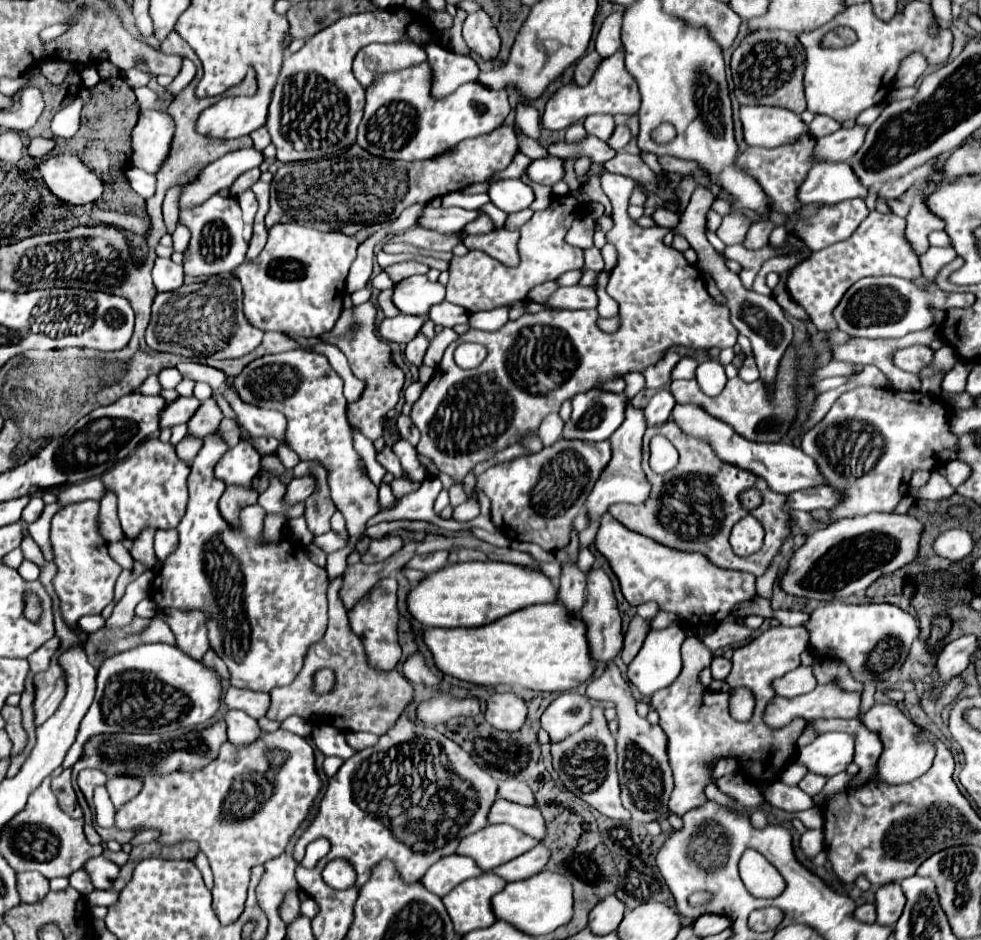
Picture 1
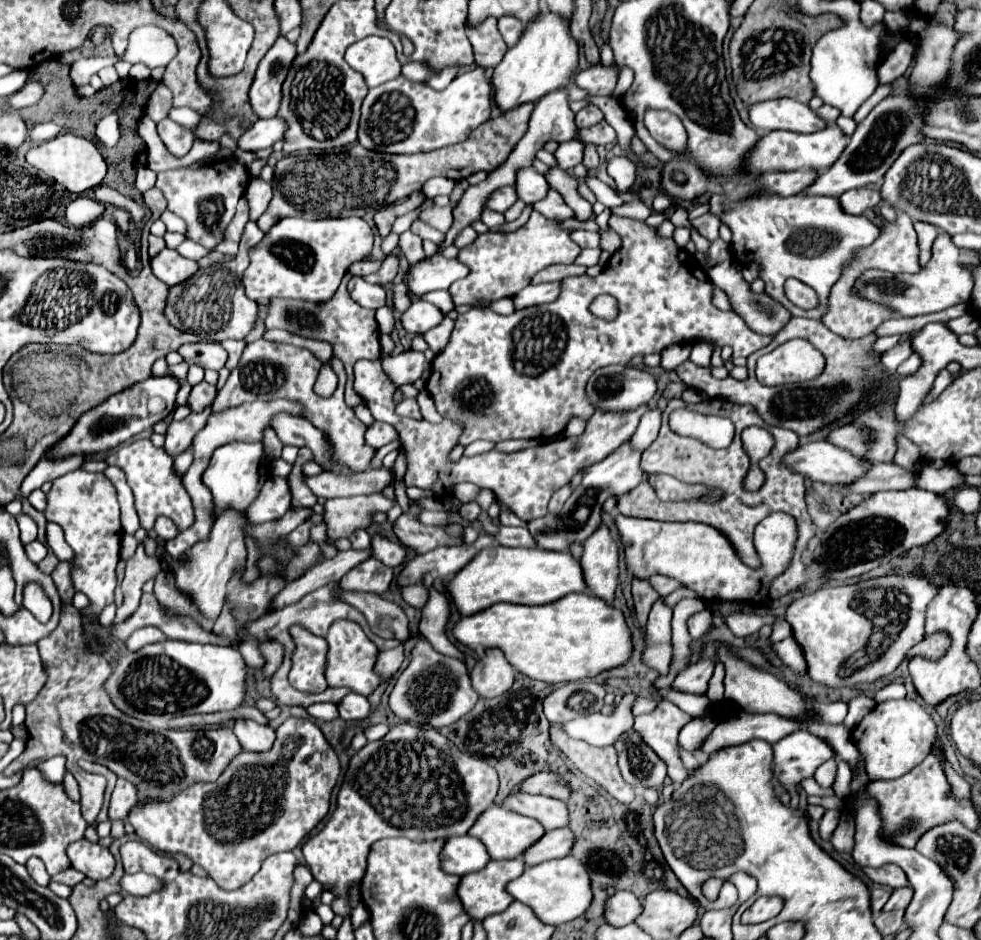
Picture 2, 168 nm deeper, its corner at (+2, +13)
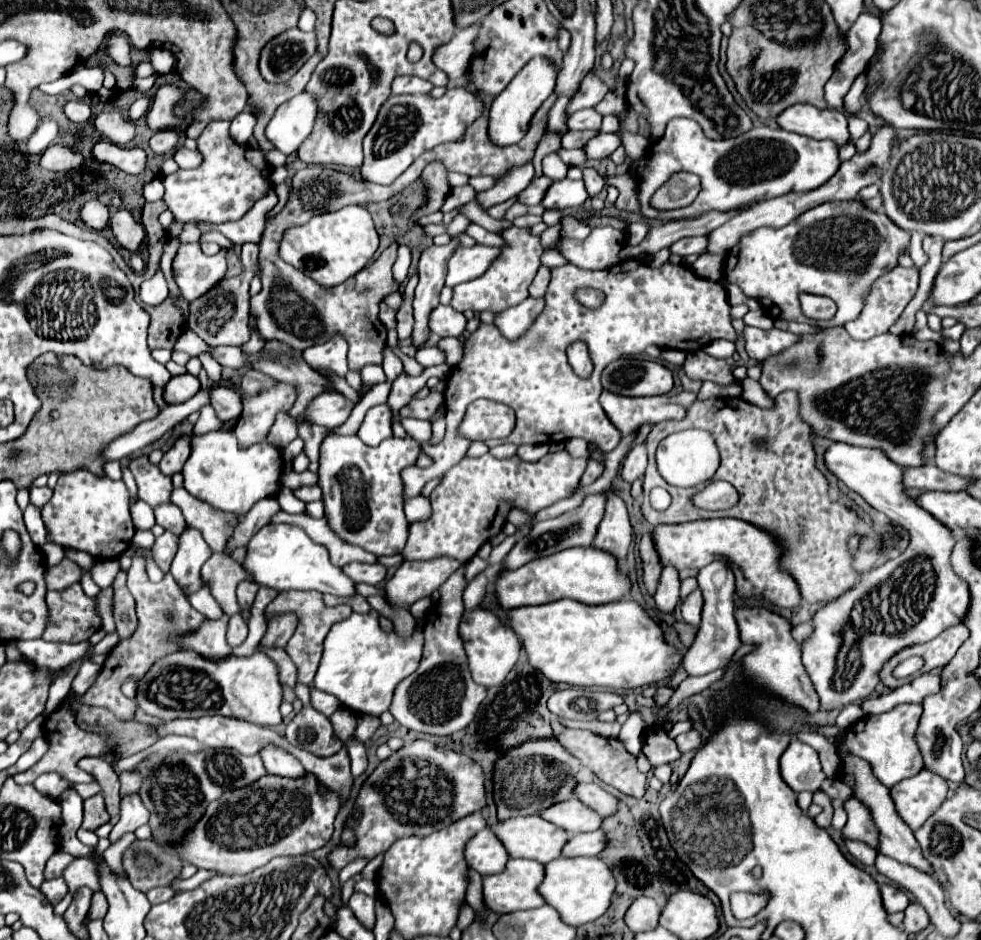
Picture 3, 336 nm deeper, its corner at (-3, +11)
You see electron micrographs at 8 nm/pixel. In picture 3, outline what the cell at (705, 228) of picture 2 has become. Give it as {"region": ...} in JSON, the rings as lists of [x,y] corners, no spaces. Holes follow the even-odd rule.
{"region":[[[686,237],[686,239],[680,239],[678,243],[674,243],[670,247],[670,253],[676,253],[680,257],[686,257],[686,255],[700,255],[708,245],[708,239],[706,237]]]}

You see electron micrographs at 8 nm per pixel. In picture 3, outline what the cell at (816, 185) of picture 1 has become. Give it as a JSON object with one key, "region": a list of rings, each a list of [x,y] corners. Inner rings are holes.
{"region":[[[710,211],[708,215],[696,217],[696,219],[682,219],[682,221],[668,221],[662,225],[652,225],[644,241],[636,247],[636,253],[640,255],[654,255],[656,251],[670,247],[678,239],[694,237],[694,235],[706,235],[708,231],[720,227],[732,217],[732,213],[718,213]]]}

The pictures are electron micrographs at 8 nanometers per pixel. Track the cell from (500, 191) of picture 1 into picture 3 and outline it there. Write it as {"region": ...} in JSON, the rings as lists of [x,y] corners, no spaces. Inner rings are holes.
{"region":[[[562,179],[558,183],[554,183],[542,201],[544,209],[576,209],[580,207],[584,201],[588,199],[588,193],[584,189],[582,181],[570,181],[570,179]]]}

